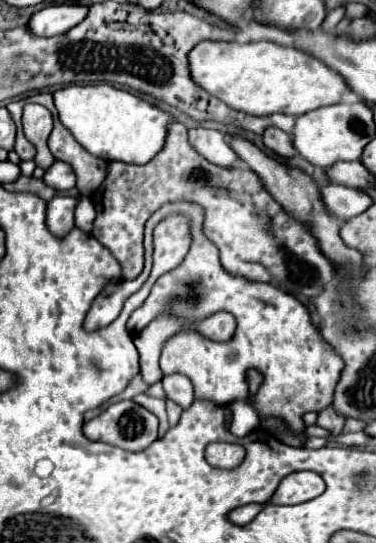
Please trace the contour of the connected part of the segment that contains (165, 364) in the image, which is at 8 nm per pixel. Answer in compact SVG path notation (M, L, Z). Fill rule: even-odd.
M166 203L162 205L144 228L144 267L142 273L132 281L116 281L108 285L92 303L86 317L86 331L94 331L110 325L118 313L122 311L124 301L134 295L142 283L148 279L153 265L154 225L160 223L170 213L184 213L192 221L192 249L184 259L182 267L162 275L152 293L128 319L128 331L132 335L140 333L160 311L170 309L178 313L182 319L202 321L218 311L232 313L236 319L236 333L226 343L216 343L196 335L192 331L184 331L178 337L172 337L160 355L162 375L182 373L186 375L198 399L208 399L216 405L228 405L236 399L248 399L248 379L246 373L256 369L262 373L262 383L258 393L254 395L254 409L266 417L280 417L286 425L300 433L304 431L302 415L308 411L322 411L322 407L330 407L334 401L334 387L342 373L342 357L332 349L330 343L322 339L318 329L312 325L308 309L290 293L268 285L268 283L250 283L246 279L236 279L228 275L218 259L218 247L202 233L204 211L196 203Z

